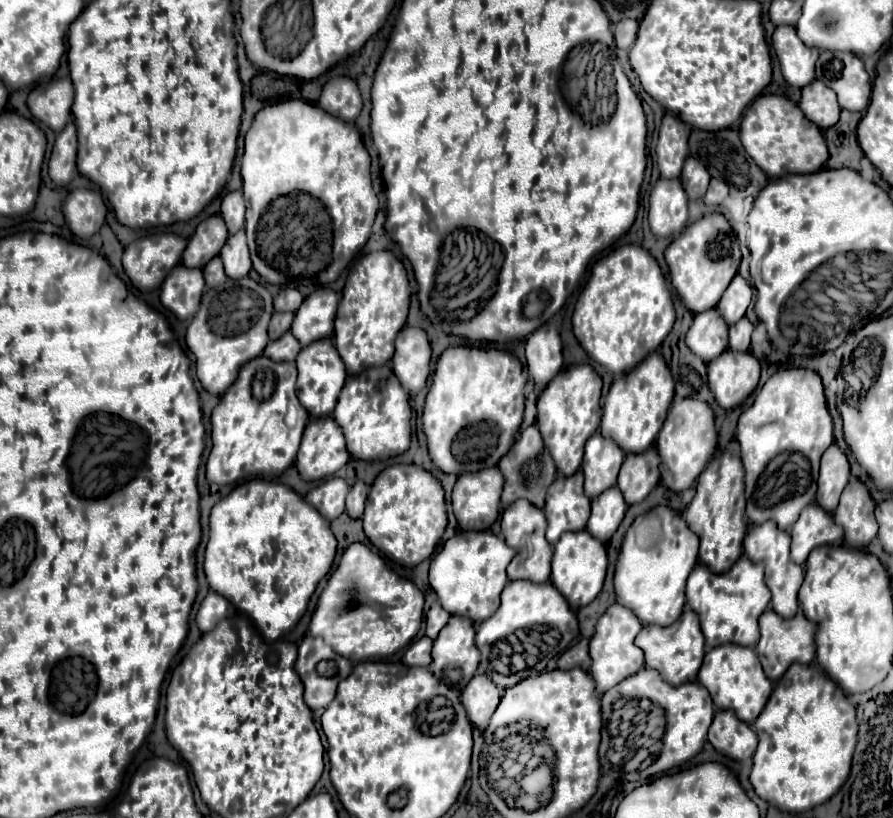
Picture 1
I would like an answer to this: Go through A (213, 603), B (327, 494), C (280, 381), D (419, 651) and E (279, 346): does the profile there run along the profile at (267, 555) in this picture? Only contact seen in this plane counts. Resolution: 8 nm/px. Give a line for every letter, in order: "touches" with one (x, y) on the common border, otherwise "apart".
A: touches (222, 596)
B: touches (316, 510)
C: touches (245, 480)
D: apart
E: apart

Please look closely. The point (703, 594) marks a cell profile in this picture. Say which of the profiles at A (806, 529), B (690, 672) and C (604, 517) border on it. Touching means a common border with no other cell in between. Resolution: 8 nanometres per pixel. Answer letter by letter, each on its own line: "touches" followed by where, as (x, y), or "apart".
A: apart
B: touches (699, 624)
C: apart

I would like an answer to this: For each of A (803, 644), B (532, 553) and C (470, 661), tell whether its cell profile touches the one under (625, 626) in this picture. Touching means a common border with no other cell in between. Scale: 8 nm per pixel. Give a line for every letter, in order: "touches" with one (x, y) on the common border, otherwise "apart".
A: apart
B: apart
C: apart

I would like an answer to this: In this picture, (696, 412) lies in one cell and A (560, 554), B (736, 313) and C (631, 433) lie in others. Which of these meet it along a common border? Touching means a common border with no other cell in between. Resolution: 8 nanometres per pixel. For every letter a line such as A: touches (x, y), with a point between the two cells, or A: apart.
A: apart
B: apart
C: touches (663, 422)

